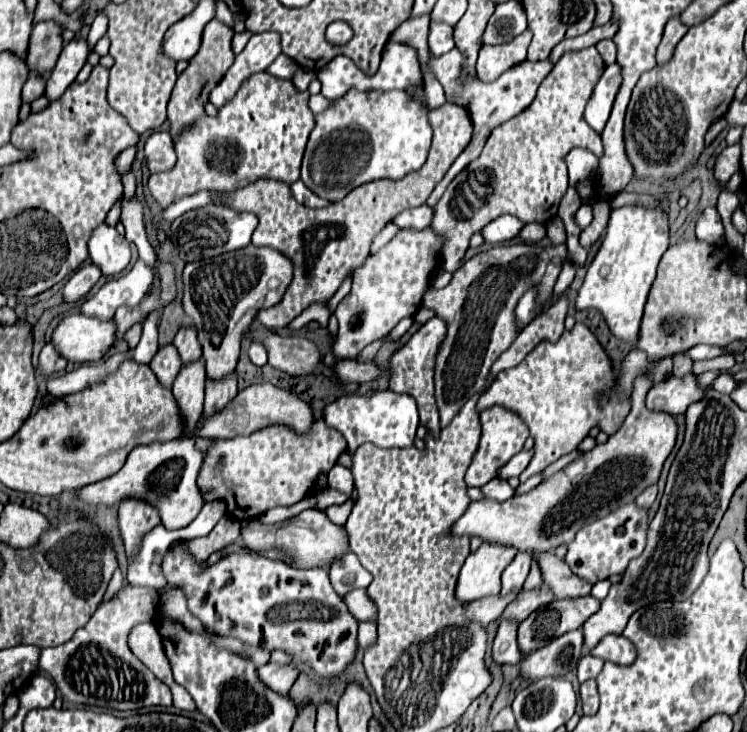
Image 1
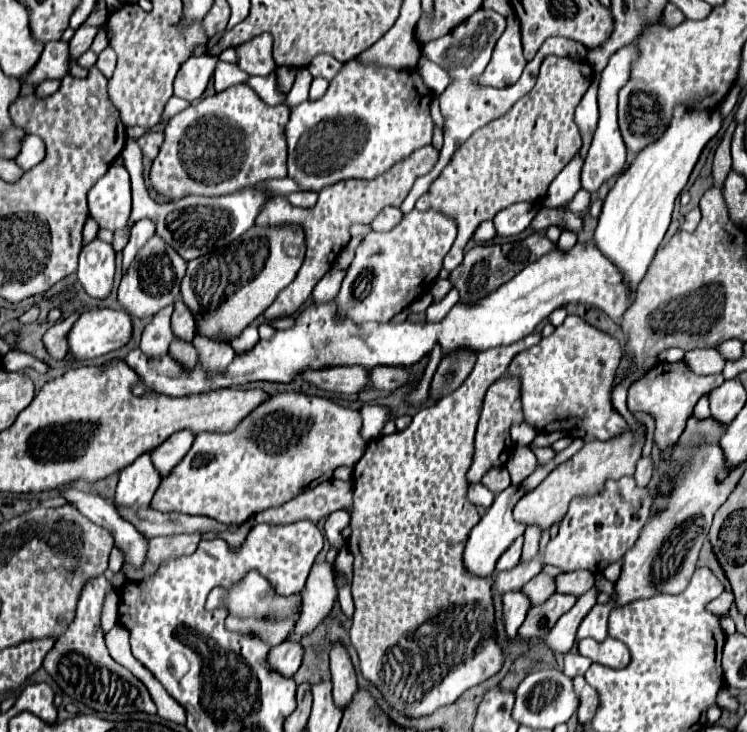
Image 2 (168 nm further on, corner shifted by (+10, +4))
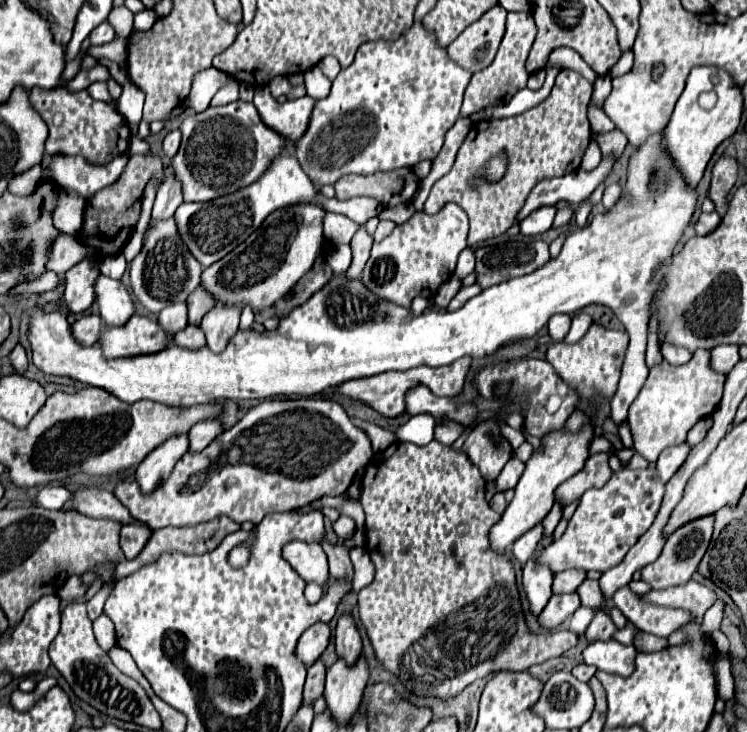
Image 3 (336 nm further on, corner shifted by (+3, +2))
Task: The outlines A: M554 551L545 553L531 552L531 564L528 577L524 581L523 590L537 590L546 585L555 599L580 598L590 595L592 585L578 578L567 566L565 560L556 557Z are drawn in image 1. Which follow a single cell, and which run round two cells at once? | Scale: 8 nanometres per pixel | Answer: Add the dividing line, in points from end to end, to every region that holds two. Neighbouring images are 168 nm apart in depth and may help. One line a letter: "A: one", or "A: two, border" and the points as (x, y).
A: two, border (533, 563), (536, 564), (540, 571), (543, 584)

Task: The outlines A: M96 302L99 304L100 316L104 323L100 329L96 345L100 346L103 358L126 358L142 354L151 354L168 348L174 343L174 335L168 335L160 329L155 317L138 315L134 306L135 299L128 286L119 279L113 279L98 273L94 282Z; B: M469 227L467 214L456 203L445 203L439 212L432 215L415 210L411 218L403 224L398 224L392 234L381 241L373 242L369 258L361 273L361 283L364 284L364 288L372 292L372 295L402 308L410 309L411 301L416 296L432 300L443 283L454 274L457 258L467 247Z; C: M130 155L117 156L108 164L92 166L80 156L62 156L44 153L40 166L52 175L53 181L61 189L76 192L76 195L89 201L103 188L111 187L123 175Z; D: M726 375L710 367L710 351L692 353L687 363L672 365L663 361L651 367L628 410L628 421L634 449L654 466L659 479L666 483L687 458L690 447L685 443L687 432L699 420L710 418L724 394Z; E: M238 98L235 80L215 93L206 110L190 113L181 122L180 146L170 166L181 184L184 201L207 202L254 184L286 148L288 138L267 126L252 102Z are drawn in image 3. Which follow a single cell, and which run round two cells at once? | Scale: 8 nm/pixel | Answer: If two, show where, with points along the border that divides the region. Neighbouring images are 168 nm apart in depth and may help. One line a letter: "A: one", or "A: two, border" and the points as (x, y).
A: two, border (135, 311), (124, 323), (104, 325)
B: one
C: one
D: two, border (684, 443), (667, 447), (653, 464)
E: two, border (238, 100), (221, 105), (210, 105)

